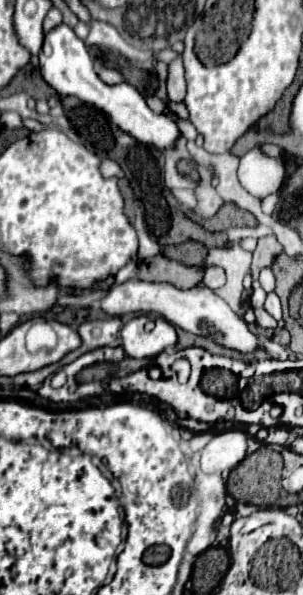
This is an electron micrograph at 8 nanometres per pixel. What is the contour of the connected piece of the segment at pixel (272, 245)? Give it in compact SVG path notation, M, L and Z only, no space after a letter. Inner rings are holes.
M269 235L269 237L263 237L257 241L257 249L253 253L253 261L251 261L251 277L257 279L259 277L259 271L263 267L271 267L273 261L283 253L283 247L279 245L279 241Z

